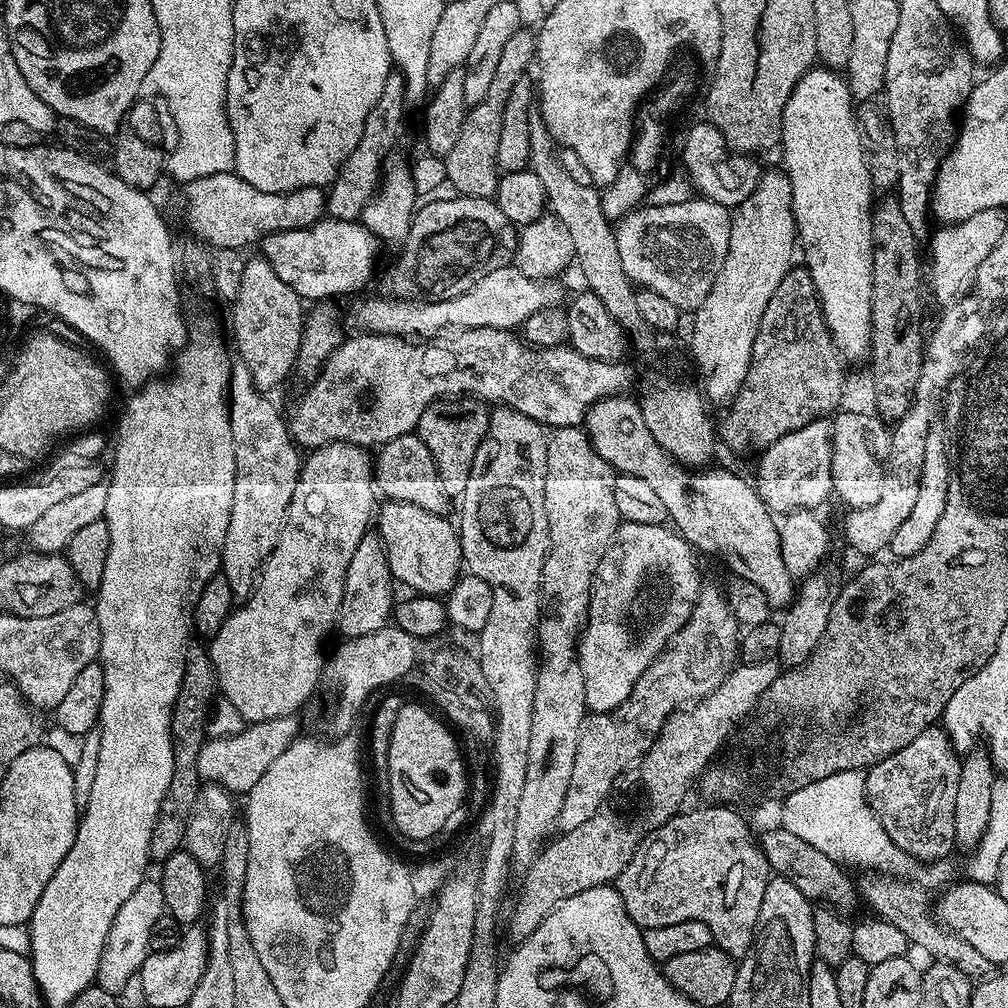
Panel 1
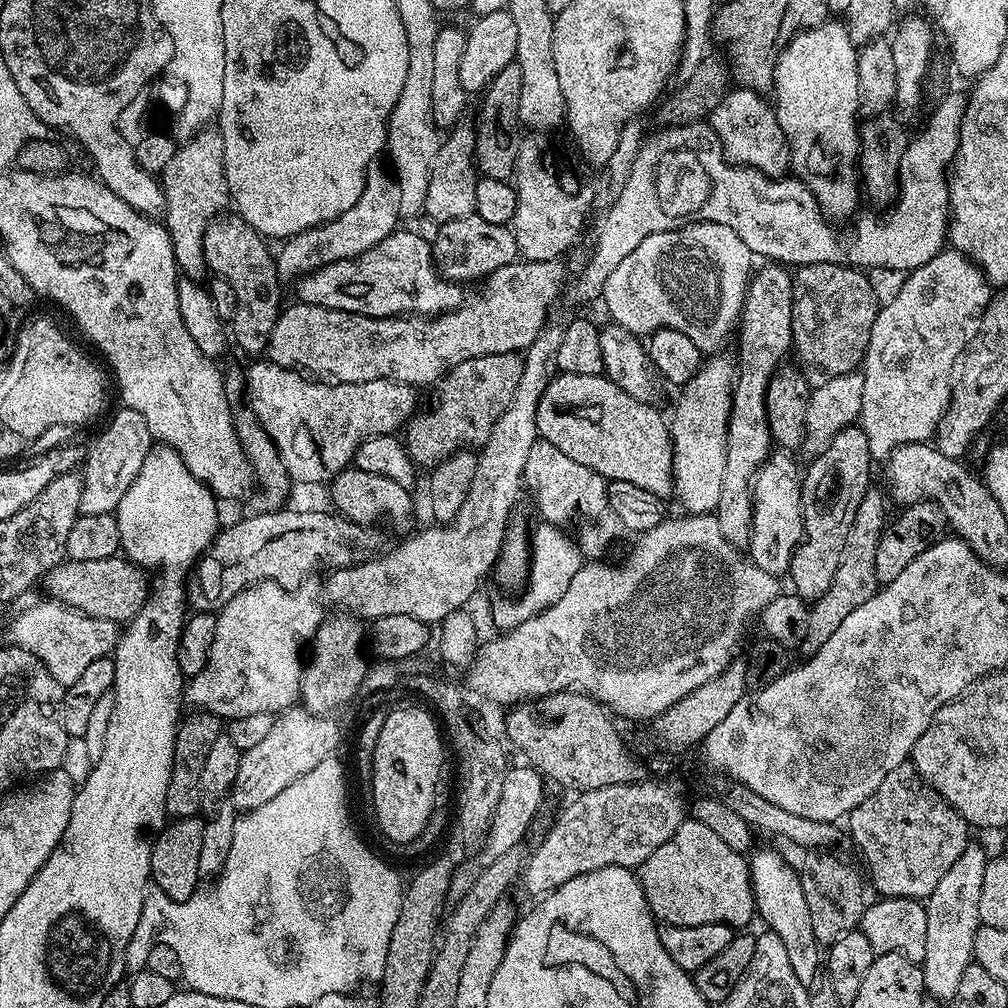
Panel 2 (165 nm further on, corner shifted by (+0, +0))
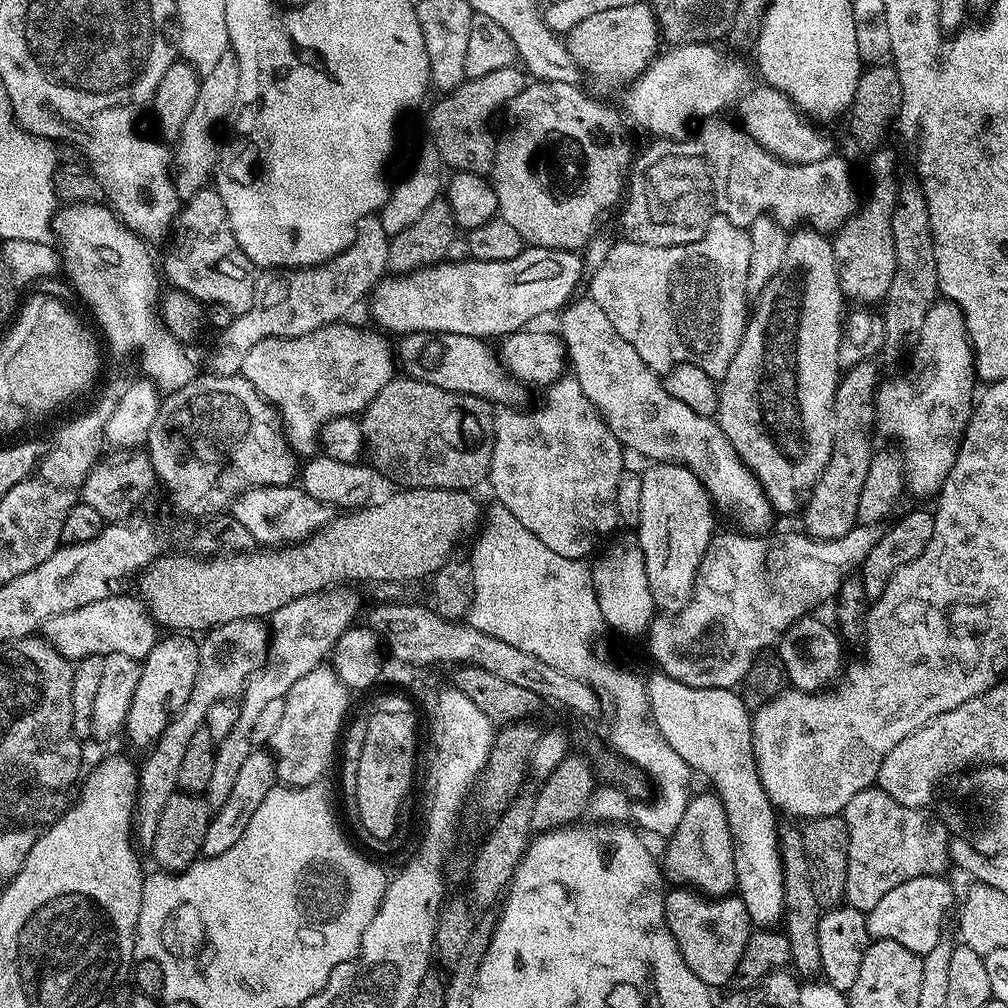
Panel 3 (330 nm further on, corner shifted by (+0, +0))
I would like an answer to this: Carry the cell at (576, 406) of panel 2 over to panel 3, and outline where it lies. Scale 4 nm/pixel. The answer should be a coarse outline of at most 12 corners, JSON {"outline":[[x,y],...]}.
{"outline":[[409,332],[412,379],[523,405],[525,385],[481,337]]}

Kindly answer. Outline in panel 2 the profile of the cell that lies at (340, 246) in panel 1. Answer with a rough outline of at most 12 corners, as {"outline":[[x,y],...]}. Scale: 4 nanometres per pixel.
{"outline":[[397,230],[301,276],[305,304],[439,316],[463,304],[429,237]]}

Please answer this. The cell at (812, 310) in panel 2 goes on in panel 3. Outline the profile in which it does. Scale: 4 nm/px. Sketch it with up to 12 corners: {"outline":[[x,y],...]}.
{"outline":[[871,153],[872,200],[831,237],[840,289],[885,299],[895,268],[898,167]]}

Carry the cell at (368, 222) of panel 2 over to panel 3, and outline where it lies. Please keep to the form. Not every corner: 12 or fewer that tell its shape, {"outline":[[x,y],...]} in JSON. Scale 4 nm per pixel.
{"outline":[[379,215],[325,264],[257,271],[254,302],[219,329],[211,371],[250,346],[344,315],[385,279]]}

